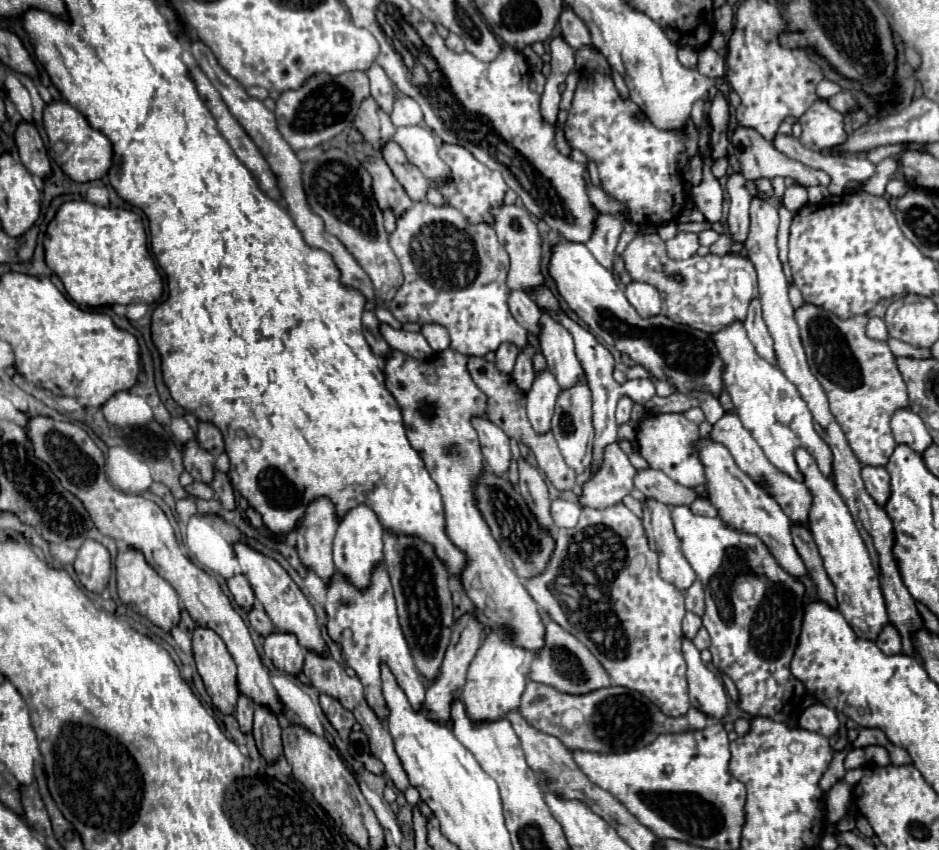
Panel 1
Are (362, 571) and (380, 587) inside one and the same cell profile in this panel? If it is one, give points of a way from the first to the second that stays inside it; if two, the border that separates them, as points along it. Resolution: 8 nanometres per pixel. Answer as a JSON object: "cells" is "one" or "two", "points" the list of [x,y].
{"cells":"two","points":[[338,574],[347,578],[356,588],[365,590],[370,586],[372,574],[374,574],[376,568],[383,565]]}

